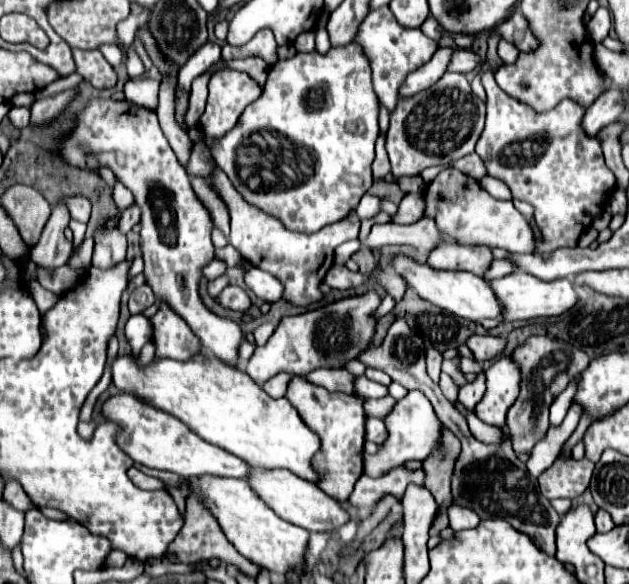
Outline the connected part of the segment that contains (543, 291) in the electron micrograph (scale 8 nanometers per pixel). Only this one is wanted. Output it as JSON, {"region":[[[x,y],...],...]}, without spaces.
{"region":[[[513,272],[509,276],[497,278],[497,280],[489,280],[487,284],[491,284],[491,290],[495,292],[497,300],[503,304],[503,316],[499,316],[499,320],[483,320],[483,328],[495,328],[501,322],[513,322],[513,320],[529,320],[529,318],[541,318],[541,316],[559,316],[563,312],[567,312],[569,308],[575,306],[577,302],[577,294],[573,290],[571,280],[567,278],[559,278],[559,280],[539,280],[527,272]]]}

